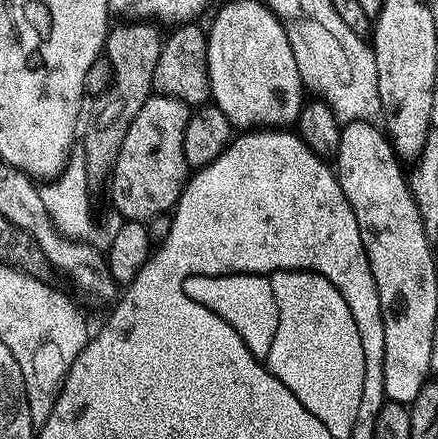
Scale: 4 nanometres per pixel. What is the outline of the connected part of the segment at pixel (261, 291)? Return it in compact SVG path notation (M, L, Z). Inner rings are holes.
M194 270L184 272L178 281L178 290L198 304L204 305L209 311L216 312L228 321L232 328L245 342L254 358L264 360L276 334L279 323L279 312L276 308L272 286L267 275L256 273L230 273L226 270Z

